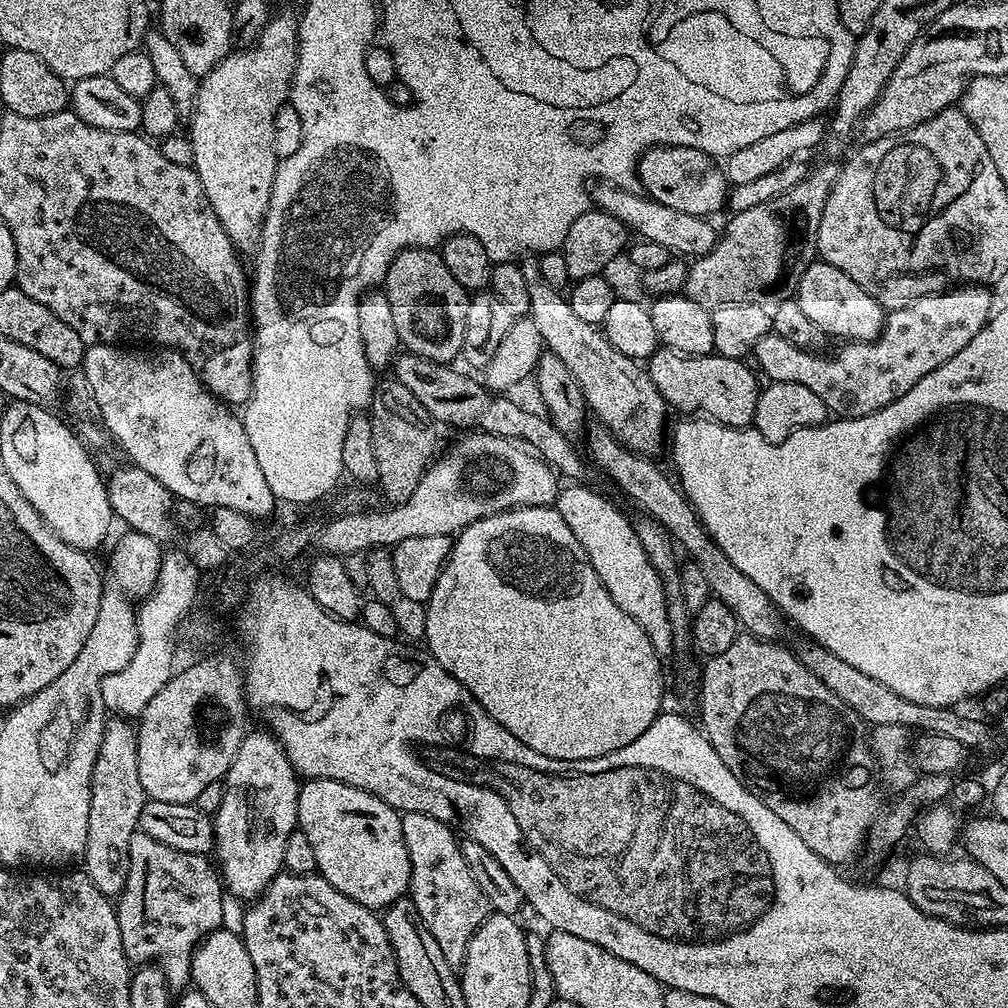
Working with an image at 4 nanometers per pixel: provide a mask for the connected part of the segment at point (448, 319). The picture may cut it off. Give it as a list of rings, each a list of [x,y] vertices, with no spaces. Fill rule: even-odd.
[[[404,248],[390,262],[382,290],[394,314],[401,345],[407,351],[439,364],[451,365],[464,351],[466,310],[470,293],[458,283],[439,251],[430,248]]]

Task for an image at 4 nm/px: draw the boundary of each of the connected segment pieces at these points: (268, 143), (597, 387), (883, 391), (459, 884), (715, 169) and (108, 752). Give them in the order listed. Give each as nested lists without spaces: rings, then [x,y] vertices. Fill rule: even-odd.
[[[288,12],[271,17],[268,25],[254,44],[229,52],[228,57],[200,80],[200,89],[194,101],[190,117],[193,144],[193,162],[208,205],[214,210],[222,230],[236,247],[237,253],[255,253],[260,247],[260,235],[264,229],[266,210],[270,202],[270,190],[274,186],[274,174],[278,157],[274,146],[274,118],[278,110],[289,103],[288,91],[296,69],[296,47],[300,45],[300,22]]]
[[[523,257],[519,265],[525,277],[527,294],[530,295],[529,319],[537,327],[547,351],[561,358],[562,362],[566,363],[566,368],[574,374],[589,411],[629,450],[649,458],[655,457],[655,452],[666,444],[664,419],[670,415],[670,409],[662,394],[658,394],[654,382],[650,382],[647,371],[637,361],[614,350],[614,346],[610,346],[610,342],[597,325],[585,322],[575,315],[567,297],[542,278],[537,257]]]
[[[956,286],[951,290],[923,296],[901,308],[893,308],[885,315],[884,328],[878,338],[841,343],[840,349],[829,356],[823,356],[825,353],[820,350],[799,348],[786,342],[786,338],[769,334],[762,338],[762,342],[758,342],[754,353],[757,364],[755,367],[761,373],[764,371],[771,382],[798,382],[798,386],[807,386],[813,394],[822,398],[822,402],[826,402],[833,417],[857,420],[890,406],[890,402],[902,398],[906,390],[918,386],[918,382],[922,382],[926,374],[938,370],[938,366],[954,358],[954,354],[958,354],[958,350],[962,350],[962,346],[966,346],[966,342],[974,338],[981,322],[989,319],[993,308],[992,296],[988,292],[991,291],[984,286]]]
[[[421,812],[403,813],[400,821],[402,822],[402,838],[406,842],[412,871],[410,898],[414,906],[418,906],[418,914],[422,914],[422,922],[426,922],[426,930],[430,930],[430,934],[434,934],[434,939],[444,945],[446,962],[450,962],[453,966],[463,965],[470,938],[490,915],[486,894],[482,894],[474,874],[470,874],[470,866],[460,849],[461,841],[452,825],[443,824],[438,818],[430,818]]]
[[[666,144],[647,148],[640,156],[636,174],[638,184],[641,184],[639,187],[651,200],[662,202],[662,206],[670,206],[670,210],[686,210],[686,214],[705,218],[725,207],[730,191],[723,167],[702,150],[690,146]]]
[[[109,719],[104,726],[100,753],[94,762],[90,826],[86,826],[86,850],[82,857],[83,871],[106,897],[119,897],[126,886],[126,874],[130,870],[130,838],[139,829],[145,803],[142,782],[138,778],[136,729],[127,719]]]

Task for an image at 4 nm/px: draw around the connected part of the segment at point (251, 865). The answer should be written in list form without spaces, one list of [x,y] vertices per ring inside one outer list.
[[[249,731],[244,737],[242,746],[238,746],[238,754],[230,766],[230,770],[222,781],[224,793],[222,794],[222,806],[214,814],[214,827],[216,830],[215,855],[220,855],[221,864],[218,871],[222,877],[222,883],[229,893],[237,896],[241,902],[251,902],[268,887],[268,883],[279,876],[283,867],[282,854],[286,850],[286,838],[298,827],[296,811],[298,810],[298,794],[301,781],[298,773],[288,761],[288,755],[279,740],[271,731]]]

